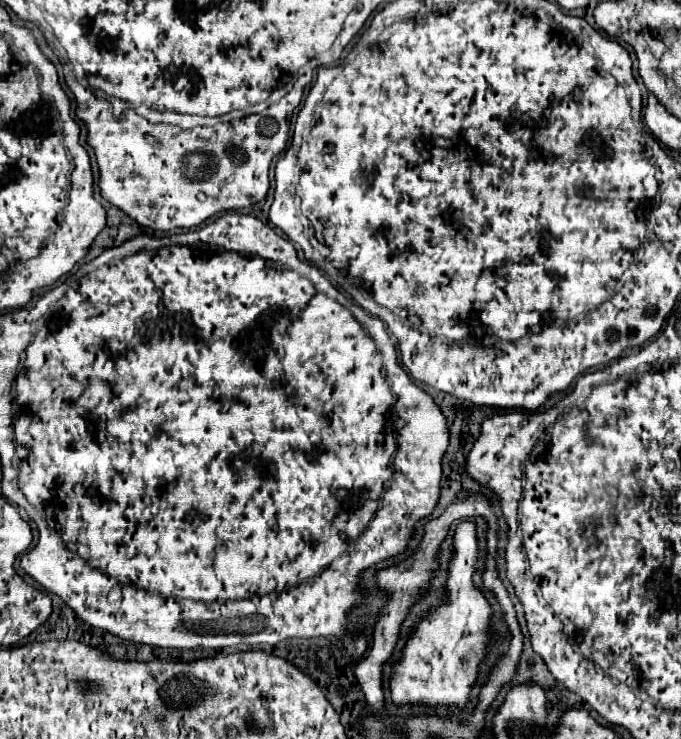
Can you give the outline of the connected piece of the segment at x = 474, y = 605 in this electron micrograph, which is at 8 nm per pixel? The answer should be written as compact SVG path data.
M464 520L462 524L458 524L454 548L456 554L452 558L448 574L450 604L440 606L438 610L422 618L404 648L404 658L394 668L390 692L391 701L397 705L422 703L434 707L464 704L468 698L468 690L474 684L478 664L486 652L486 642L490 640L490 604L472 584L474 564L478 560L474 522Z

